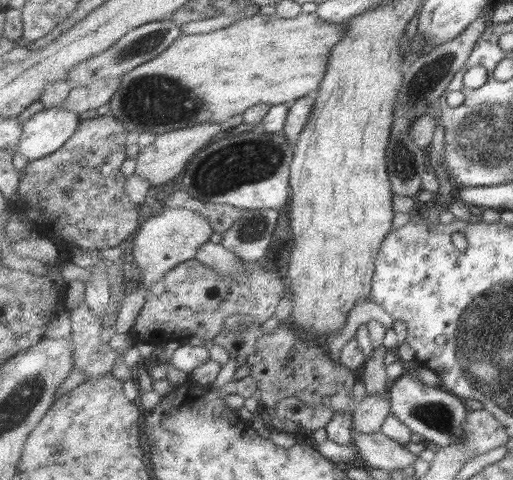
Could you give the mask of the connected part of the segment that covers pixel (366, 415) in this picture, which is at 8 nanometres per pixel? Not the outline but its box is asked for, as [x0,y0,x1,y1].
[353,395,393,435]

